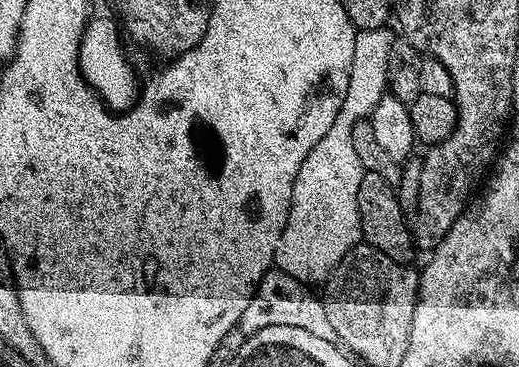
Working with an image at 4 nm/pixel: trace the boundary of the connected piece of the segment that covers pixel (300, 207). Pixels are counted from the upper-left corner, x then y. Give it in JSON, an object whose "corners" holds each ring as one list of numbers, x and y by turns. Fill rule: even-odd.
{"corners":[[389,27,358,32,343,107,339,107,331,131,315,143,311,155,303,159,295,177,287,223,277,244,275,265,301,282,328,281,336,265,362,240,357,196,363,170,359,155,355,155,355,147,351,147,351,131,355,123,369,118,379,99,386,96,387,55,391,55,395,40,392,32,394,30]]}

